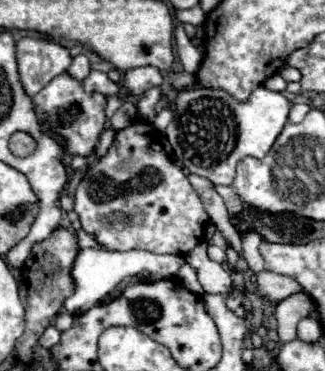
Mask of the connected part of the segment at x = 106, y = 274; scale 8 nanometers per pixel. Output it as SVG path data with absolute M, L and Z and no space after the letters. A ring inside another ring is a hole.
M84 248L78 250L80 256L76 256L72 269L72 280L74 280L74 296L66 298L64 308L78 316L86 312L88 308L100 304L100 302L112 302L120 292L132 284L132 282L164 282L164 280L178 280L178 274L184 266L182 256L172 254L154 254L148 250L128 250L128 252L110 252L110 250L96 250L96 248ZM86 254L86 256L82 256ZM104 294L104 298L102 298Z

